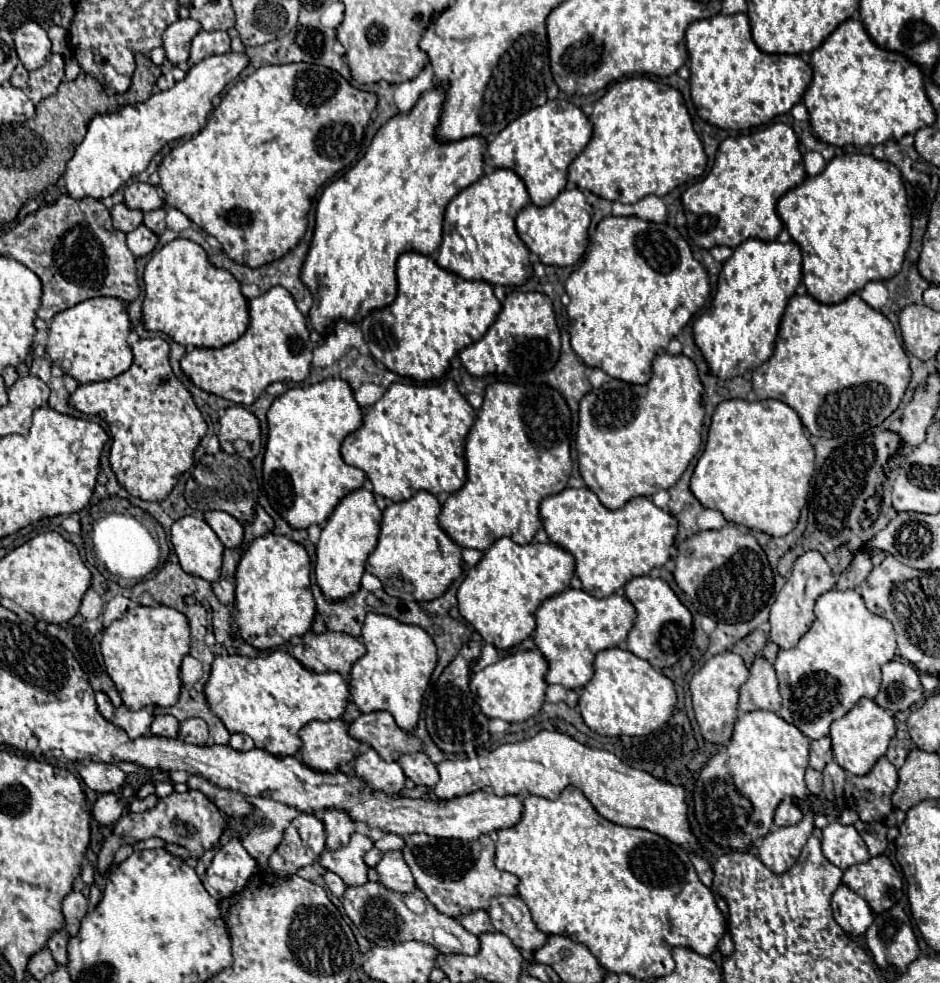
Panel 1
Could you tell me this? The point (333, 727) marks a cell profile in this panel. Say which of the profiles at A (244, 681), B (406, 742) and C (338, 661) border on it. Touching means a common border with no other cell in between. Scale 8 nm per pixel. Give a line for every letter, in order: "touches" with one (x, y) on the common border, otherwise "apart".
A: touches (310, 722)
B: touches (353, 738)
C: apart

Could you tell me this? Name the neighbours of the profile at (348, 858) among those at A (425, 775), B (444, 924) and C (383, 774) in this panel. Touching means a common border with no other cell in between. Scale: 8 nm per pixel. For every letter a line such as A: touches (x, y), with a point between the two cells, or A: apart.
A: apart
B: touches (357, 885)
C: apart

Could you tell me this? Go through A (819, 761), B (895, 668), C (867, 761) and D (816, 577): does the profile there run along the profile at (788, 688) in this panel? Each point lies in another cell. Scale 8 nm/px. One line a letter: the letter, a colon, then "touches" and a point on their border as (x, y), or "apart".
A: touches (819, 738)
B: touches (881, 676)
C: touches (847, 712)
D: touches (811, 623)

